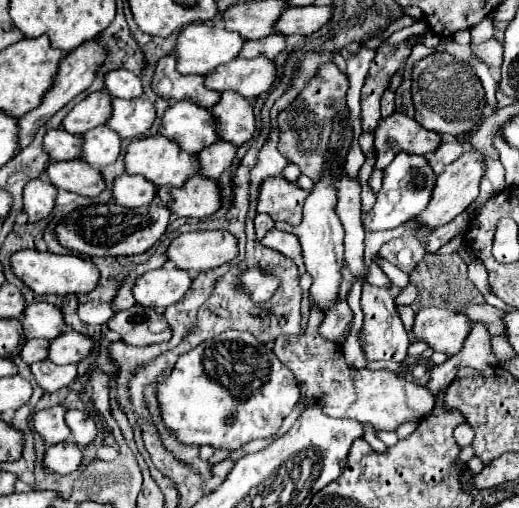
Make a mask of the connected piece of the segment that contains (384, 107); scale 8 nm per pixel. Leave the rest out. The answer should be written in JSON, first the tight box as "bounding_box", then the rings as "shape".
{"bounding_box":[380,89,395,119],"shape":[[[387,89],[380,101],[380,107],[381,107],[381,117],[383,119],[387,118],[389,115],[391,115],[395,111],[395,93],[391,90]]]}

